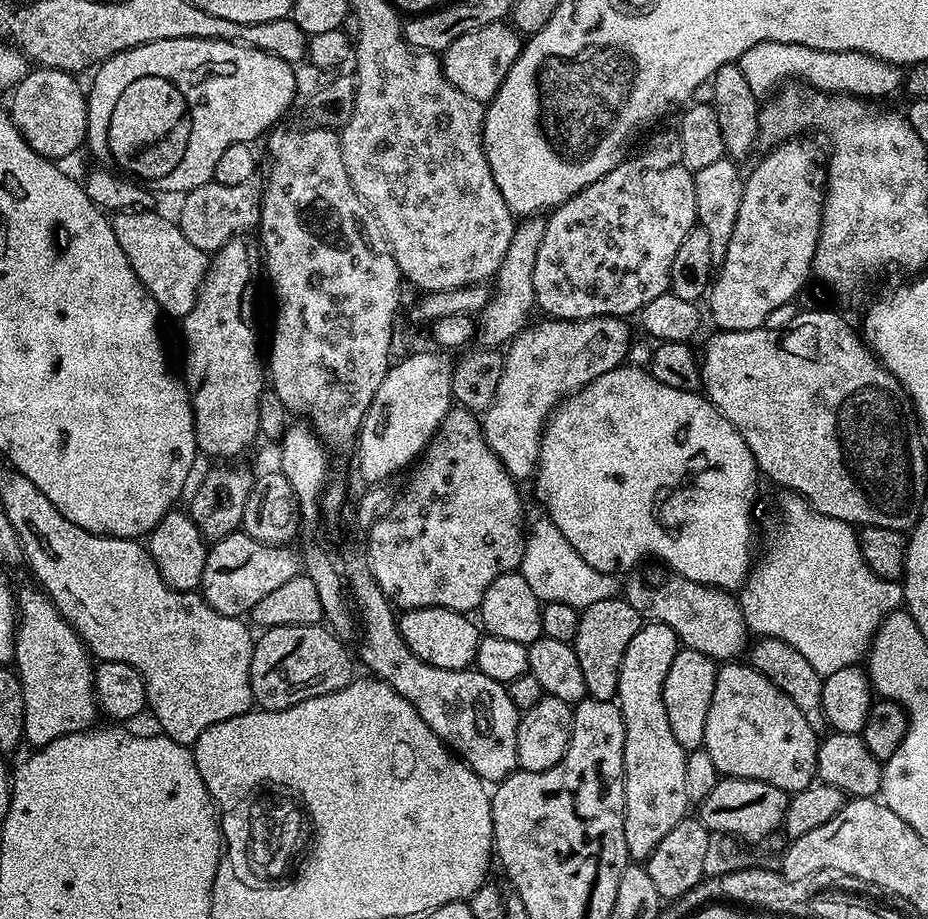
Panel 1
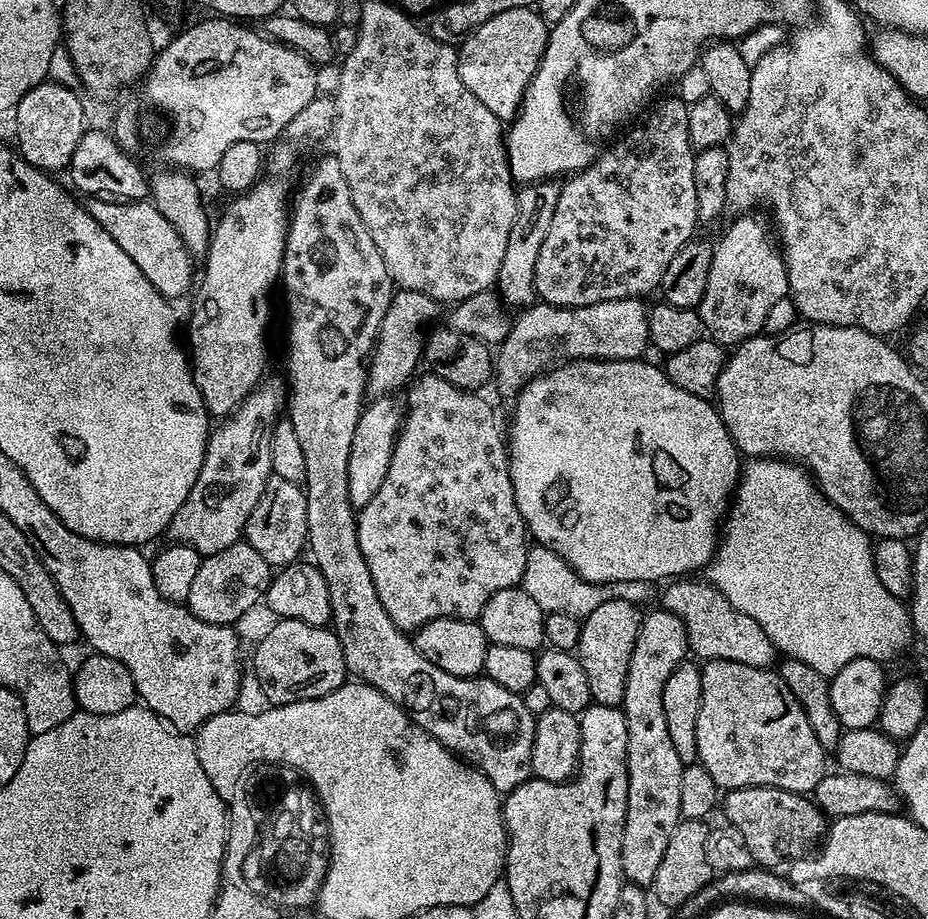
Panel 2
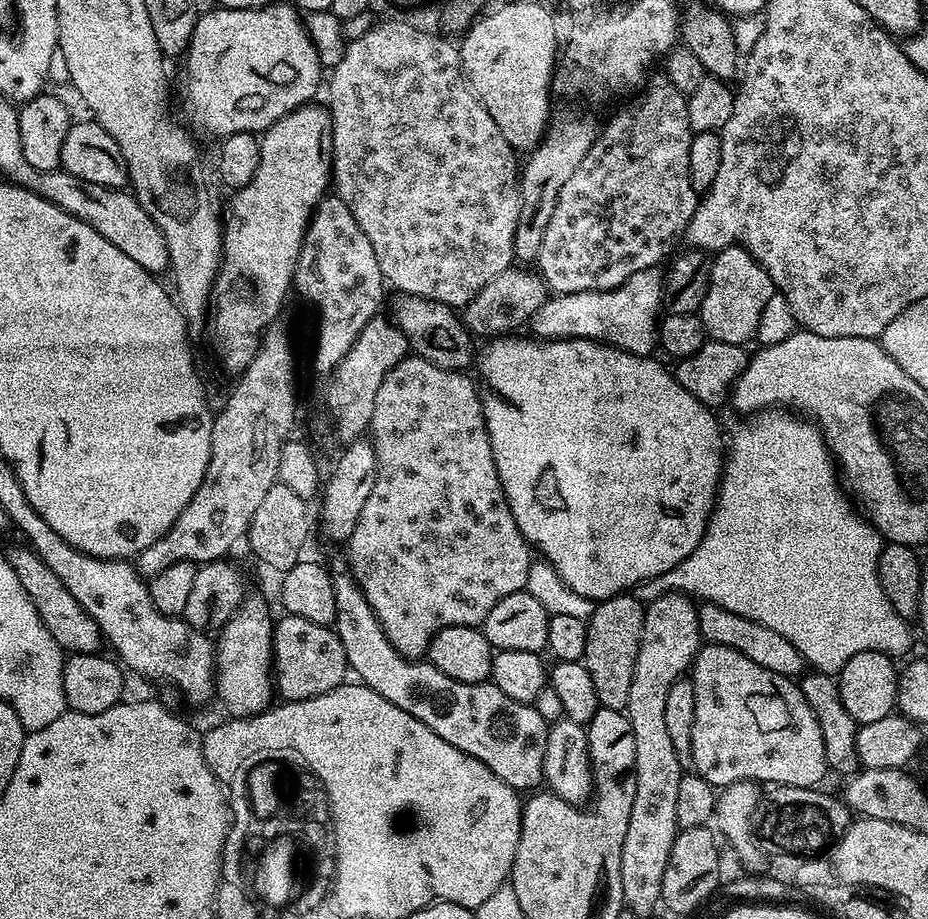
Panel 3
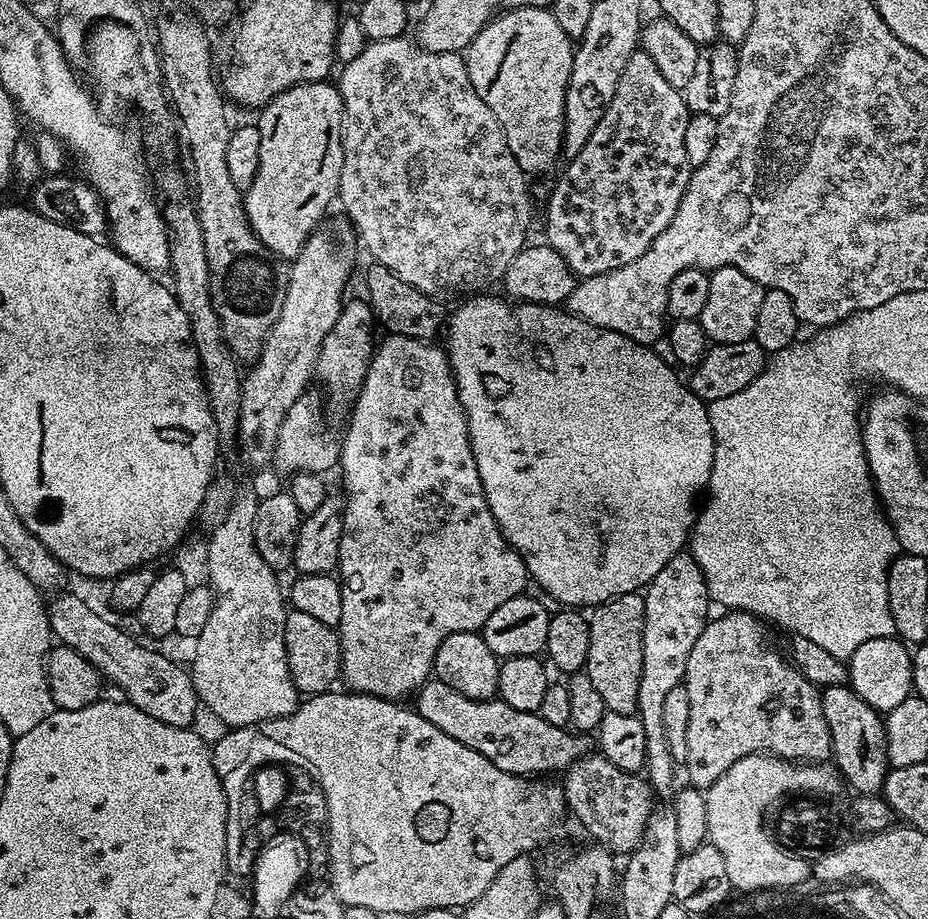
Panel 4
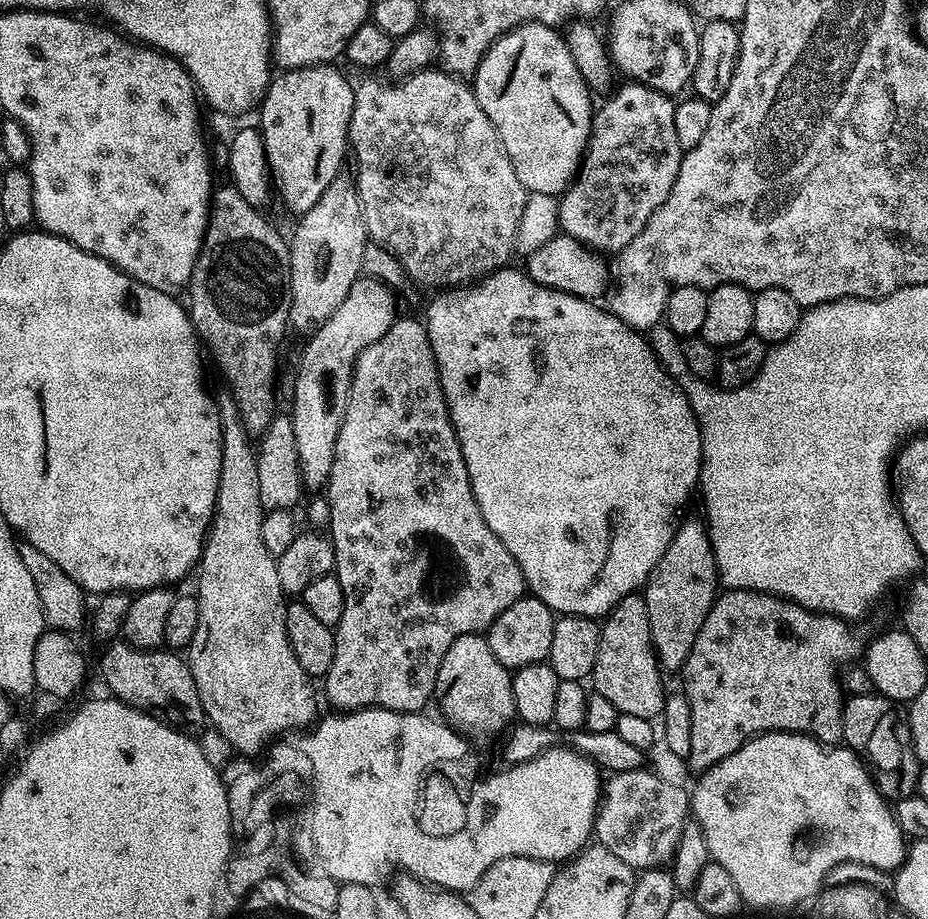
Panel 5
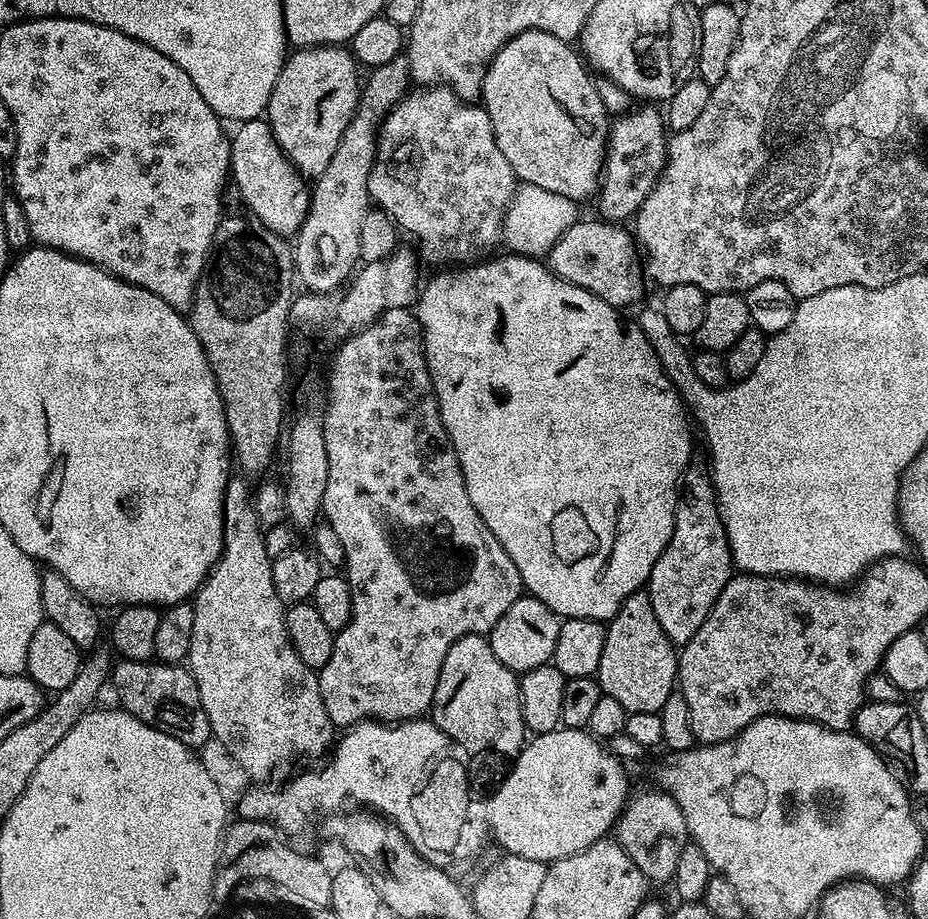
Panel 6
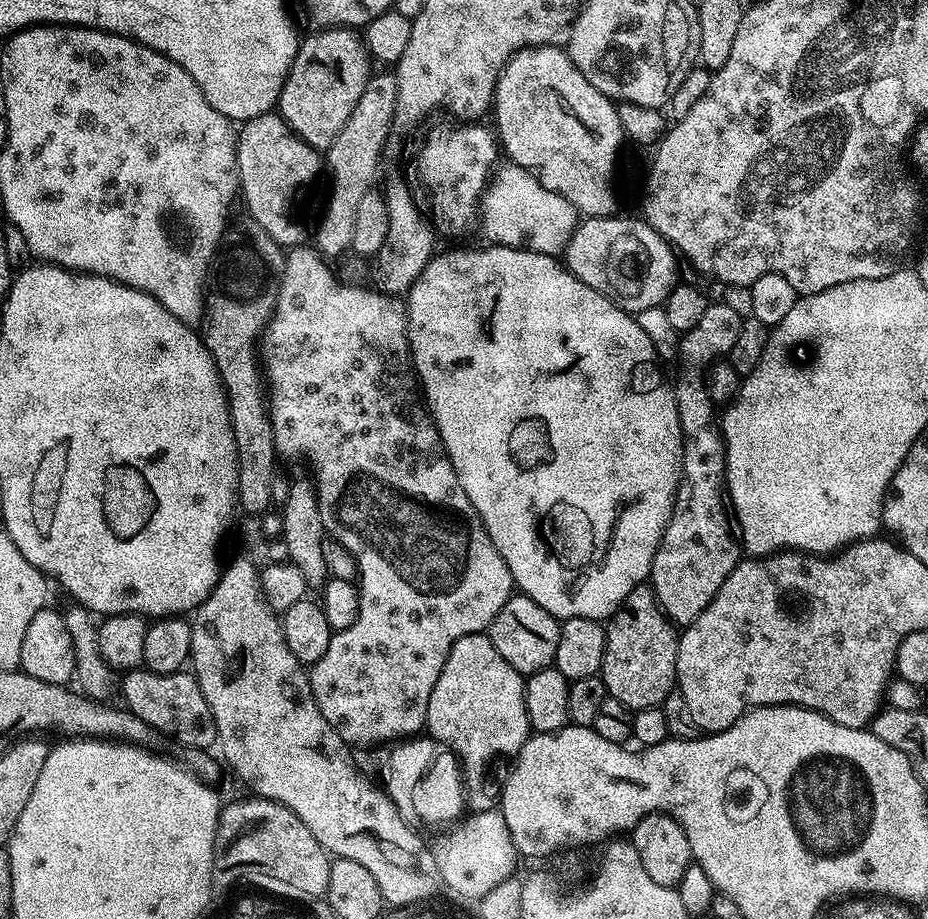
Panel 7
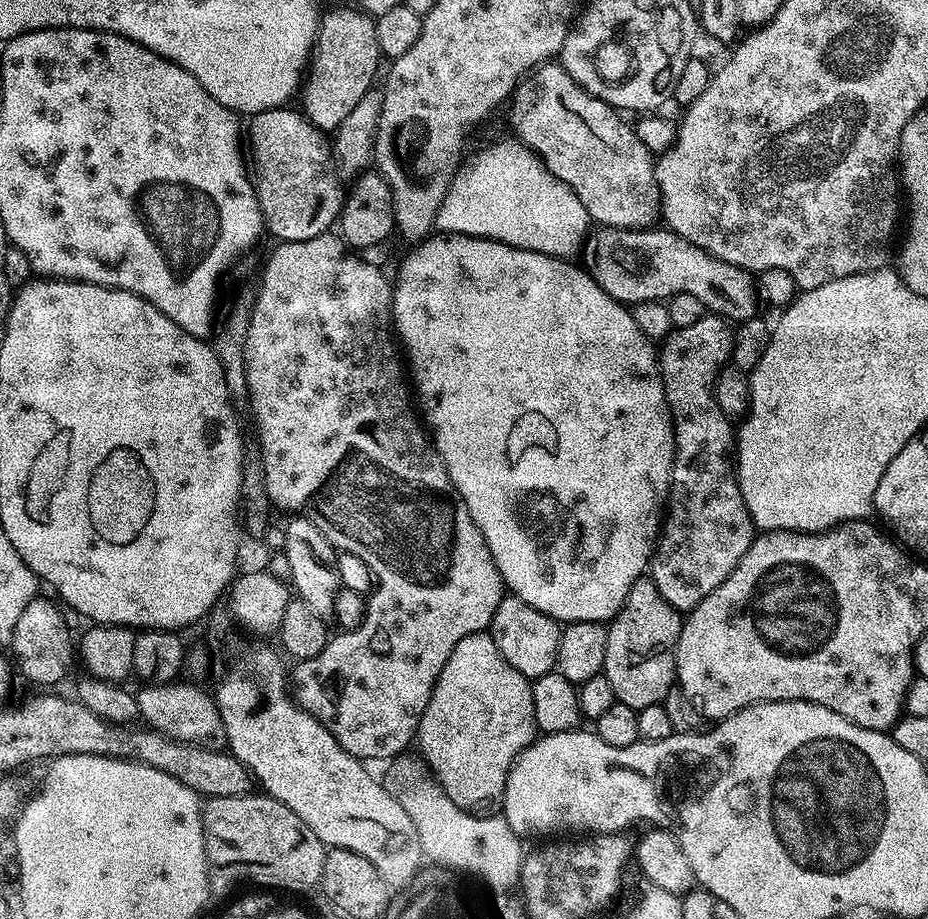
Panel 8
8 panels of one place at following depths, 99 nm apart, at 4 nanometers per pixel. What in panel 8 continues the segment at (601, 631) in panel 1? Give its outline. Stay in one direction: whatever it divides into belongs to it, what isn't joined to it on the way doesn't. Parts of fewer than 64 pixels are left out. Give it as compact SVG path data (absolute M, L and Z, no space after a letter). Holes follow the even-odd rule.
M645 574L630 586L630 594L626 594L626 602L620 607L618 615L613 616L607 625L606 658L604 659L603 675L614 686L617 701L637 710L646 706L663 704L668 691L677 683L676 679L676 647L680 637L682 623L681 613L676 611L658 590L651 575Z

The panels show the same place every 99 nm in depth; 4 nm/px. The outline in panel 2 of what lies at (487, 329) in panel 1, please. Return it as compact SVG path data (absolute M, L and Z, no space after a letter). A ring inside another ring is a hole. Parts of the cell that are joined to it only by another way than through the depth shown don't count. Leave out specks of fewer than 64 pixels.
M555 179L538 180L525 184L516 194L514 226L510 226L510 239L506 242L506 254L502 258L502 270L498 270L495 287L505 305L528 306L537 299L534 282L534 266L538 266L538 254L542 241L550 231L550 221L554 219L554 206L558 206L560 184Z

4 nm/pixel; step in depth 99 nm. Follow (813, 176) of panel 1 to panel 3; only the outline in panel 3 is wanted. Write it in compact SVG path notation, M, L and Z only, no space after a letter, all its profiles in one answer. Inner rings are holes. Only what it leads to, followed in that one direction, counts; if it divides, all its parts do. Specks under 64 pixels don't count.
M733 246L719 249L710 260L710 282L698 313L705 333L718 342L747 345L758 330L762 309L775 295L777 291L770 274L766 274L764 267L745 248Z

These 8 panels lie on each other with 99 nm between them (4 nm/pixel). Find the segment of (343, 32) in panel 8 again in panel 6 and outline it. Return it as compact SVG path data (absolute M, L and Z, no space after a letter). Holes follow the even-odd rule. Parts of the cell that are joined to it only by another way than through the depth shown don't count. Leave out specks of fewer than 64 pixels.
M344 46L302 48L293 51L285 59L278 74L278 82L274 82L274 90L270 94L266 119L272 128L276 145L301 176L315 178L322 174L322 170L326 170L326 166L330 166L330 158L334 158L334 150L338 150L338 142L342 142L342 134L346 126L350 126L352 115L356 112L356 103L360 101L362 76L356 71L356 58Z

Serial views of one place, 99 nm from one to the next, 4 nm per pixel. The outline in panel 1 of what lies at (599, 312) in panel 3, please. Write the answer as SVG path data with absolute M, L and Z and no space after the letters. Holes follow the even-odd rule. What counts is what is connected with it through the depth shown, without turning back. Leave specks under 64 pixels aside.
M595 316L585 320L541 319L541 324L529 323L516 336L513 336L503 353L502 382L498 382L498 394L494 402L483 413L484 437L494 450L502 466L516 482L535 477L540 462L540 437L544 435L544 425L561 400L580 391L594 378L610 370L621 367L628 357L629 347L634 340L628 333L627 319L618 316Z

